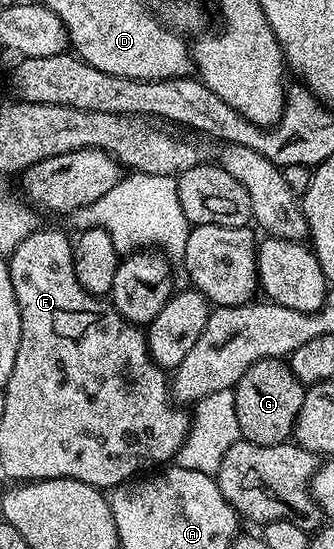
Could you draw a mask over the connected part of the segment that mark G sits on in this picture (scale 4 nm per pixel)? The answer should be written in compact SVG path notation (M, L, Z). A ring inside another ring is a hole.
M266 358L249 368L233 387L233 404L239 417L239 432L246 441L262 446L276 446L294 435L295 421L301 412L305 383L281 358Z

